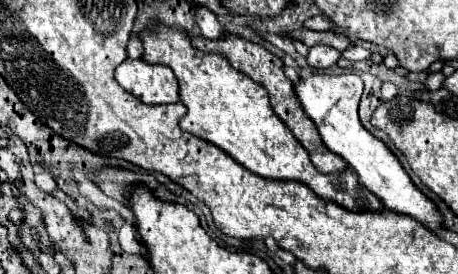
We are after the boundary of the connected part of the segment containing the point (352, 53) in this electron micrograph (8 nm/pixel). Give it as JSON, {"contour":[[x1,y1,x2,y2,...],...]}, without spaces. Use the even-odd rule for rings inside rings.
{"contour":[[350,45,348,49,342,51,342,55,344,55,350,63,358,63,358,61,369,60,372,52,360,47,360,45]]}

